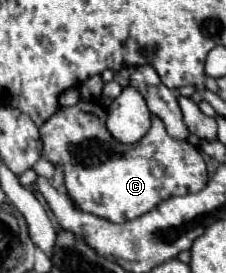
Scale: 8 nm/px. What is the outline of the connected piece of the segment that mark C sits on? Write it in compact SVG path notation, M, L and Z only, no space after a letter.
M80 99L72 107L60 107L44 125L40 125L42 157L54 167L62 167L64 187L84 213L92 213L112 223L124 223L148 213L172 195L188 195L204 189L208 171L200 151L188 141L172 139L156 115L152 117L148 133L134 147L120 147L106 129L106 119L94 113L98 109L100 103Z

